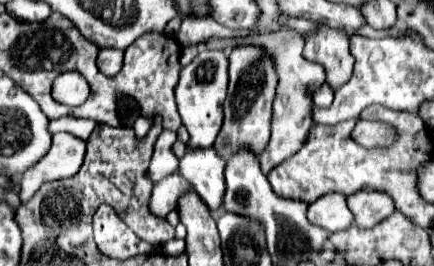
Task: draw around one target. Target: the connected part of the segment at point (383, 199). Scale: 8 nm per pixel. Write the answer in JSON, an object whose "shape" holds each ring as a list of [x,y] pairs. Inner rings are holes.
{"shape":[[[357,192],[347,196],[347,206],[355,214],[355,222],[361,228],[371,228],[373,224],[385,220],[395,212],[393,200],[385,192]]]}

